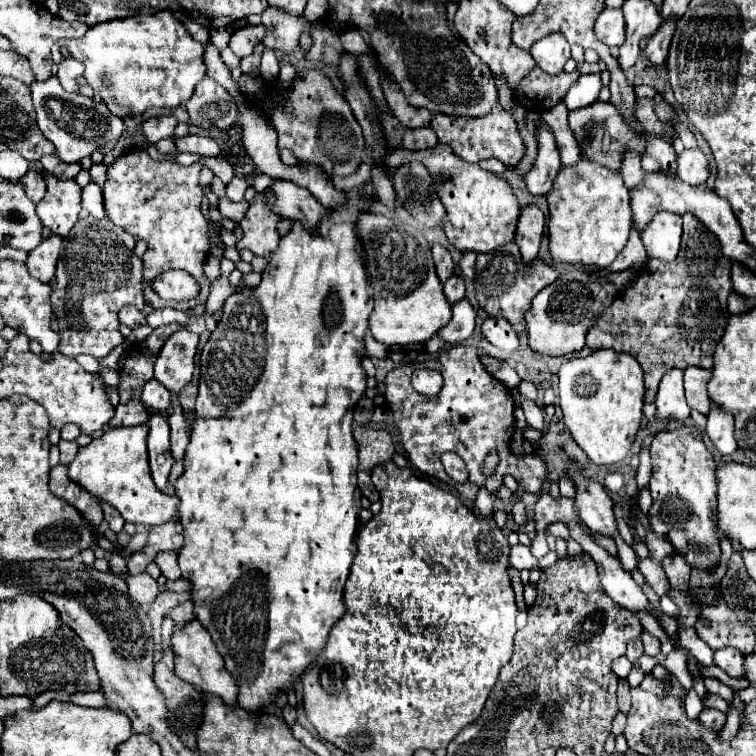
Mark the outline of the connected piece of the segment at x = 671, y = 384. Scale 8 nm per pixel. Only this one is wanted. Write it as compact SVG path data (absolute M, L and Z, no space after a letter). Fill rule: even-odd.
M668 370L660 382L656 400L656 420L660 422L684 422L690 416L690 408L684 398L682 370Z

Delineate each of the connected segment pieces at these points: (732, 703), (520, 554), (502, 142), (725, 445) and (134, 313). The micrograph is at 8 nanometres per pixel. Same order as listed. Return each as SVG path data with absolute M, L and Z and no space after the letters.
M734 692L734 696L732 696L732 700L728 700L728 722L726 722L726 730L722 730L722 738L732 738L732 736L736 736L736 732L738 732L738 728L740 728L740 716L742 716L742 712L744 712L744 702L742 702L742 698Z
M516 544L516 546L510 546L510 554L508 554L508 564L516 570L524 570L524 568L534 568L538 566L538 560L530 554L530 548L528 546L522 546L522 544Z
M494 108L488 116L468 118L468 116L444 116L428 112L428 126L436 130L438 142L448 144L456 156L460 156L466 162L480 162L482 158L498 158L506 166L514 166L524 156L524 142L516 128L516 120L510 112L502 108Z
M710 408L710 414L708 414L708 424L706 424L706 434L708 438L712 440L714 448L722 454L722 456L728 456L728 454L734 454L738 444L734 440L734 420L732 420L732 414L726 414L722 408Z
M122 308L120 314L118 314L118 318L120 318L120 324L126 324L128 328L136 328L136 326L146 324L144 314L138 312L136 308Z

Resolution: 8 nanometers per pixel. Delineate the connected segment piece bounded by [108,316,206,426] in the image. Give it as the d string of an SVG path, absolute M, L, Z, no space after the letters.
M190 316L188 324L186 326L180 326L180 324L168 324L168 326L160 326L156 328L144 342L136 344L136 348L130 352L130 356L124 360L124 366L120 370L120 386L118 386L118 392L120 392L120 404L116 406L116 414L112 416L112 420L108 422L110 426L138 426L138 424L146 424L148 422L148 412L146 408L142 408L140 404L140 388L144 388L144 384L148 380L154 378L154 360L156 360L156 354L152 352L154 346L164 346L164 342L168 340L170 334L174 334L176 330L180 328L186 328L186 330L192 330L196 334L202 334L206 330L206 324L204 324L204 318L202 316Z

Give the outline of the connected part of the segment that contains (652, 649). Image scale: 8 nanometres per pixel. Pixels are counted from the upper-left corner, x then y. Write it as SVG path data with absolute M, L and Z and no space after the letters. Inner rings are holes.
M642 630L640 640L642 640L642 644L644 644L644 652L646 652L648 656L654 656L654 654L658 654L658 652L660 652L660 640L658 640L656 636L652 636L650 632Z

